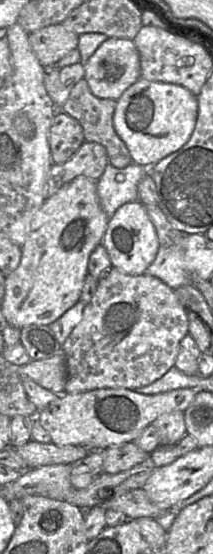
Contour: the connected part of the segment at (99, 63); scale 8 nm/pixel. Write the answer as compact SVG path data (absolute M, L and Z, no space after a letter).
M108 37L84 65L84 79L90 91L99 98L117 100L122 93L140 78L140 57L130 39Z

